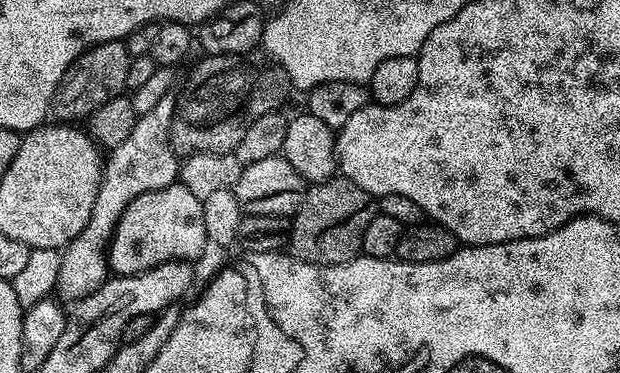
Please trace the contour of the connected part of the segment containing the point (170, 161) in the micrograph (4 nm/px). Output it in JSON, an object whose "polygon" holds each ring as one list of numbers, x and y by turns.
{"polygon":[[166,94,152,108,135,121,128,140,109,151,102,168,102,183,96,192,96,204,92,204,92,216,88,224,61,251,62,263,58,277,57,293,63,299,77,300,98,289,108,277,108,252,110,237,114,234,120,216,144,192,175,185,180,178,180,158,170,145,170,127,174,121,176,98]]}

